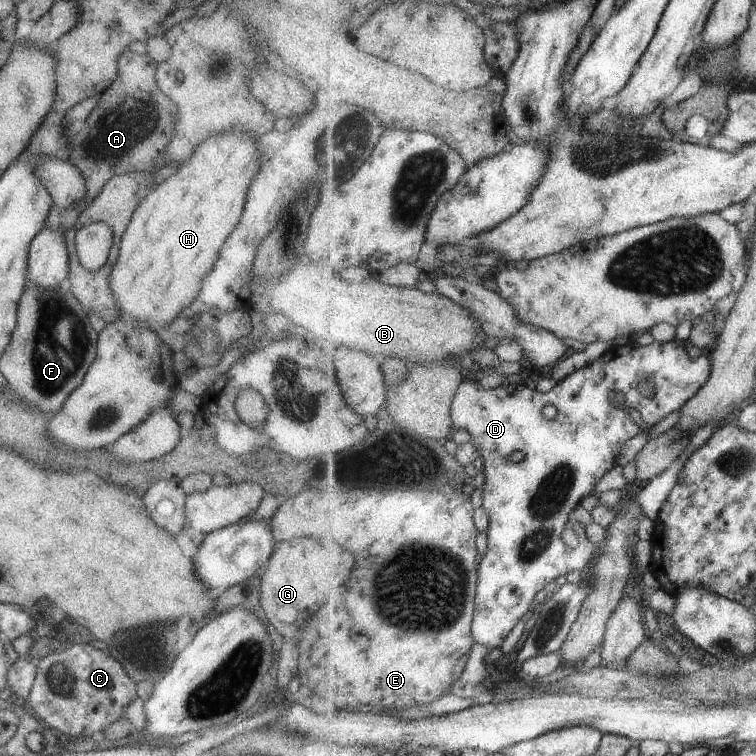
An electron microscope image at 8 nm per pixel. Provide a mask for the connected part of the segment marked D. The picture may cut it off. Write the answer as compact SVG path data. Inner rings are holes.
M676 339L672 342L662 344L661 342L653 342L651 345L642 346L634 344L631 341L623 346L613 346L606 351L601 358L594 361L592 364L577 370L565 377L564 380L559 381L558 386L550 392L543 393L537 389L532 390L530 386L526 386L524 383L504 385L495 389L486 390L480 385L480 380L465 380L462 383L457 397L453 402L453 417L456 428L464 428L471 435L471 441L480 449L481 456L485 462L485 470L487 475L487 484L485 488L483 507L490 516L490 525L488 526L488 550L481 561L481 570L479 574L479 589L477 592L477 613L475 614L475 621L473 626L474 636L477 638L477 642L487 646L489 649L501 648L502 644L506 642L506 638L512 634L512 630L522 622L522 618L526 616L526 612L530 610L532 606L532 600L536 598L536 594L540 594L540 590L544 590L550 582L556 580L560 574L569 576L572 571L584 570L592 558L594 558L596 552L600 551L600 546L594 544L588 534L586 534L586 526L582 523L574 523L574 530L580 538L580 542L573 550L568 548L568 544L564 542L564 530L568 528L570 520L572 520L572 512L581 506L584 502L584 498L588 498L590 494L593 494L596 490L596 486L604 480L604 476L614 468L618 462L621 454L623 453L624 446L629 440L632 440L635 436L638 436L641 431L648 428L652 428L662 422L666 416L670 416L672 412L681 410L685 407L685 404L696 397L701 392L703 387L708 384L710 377L713 376L713 359L710 352L704 353L703 356L694 360L690 358L688 354L688 346L686 342L690 343L690 340L681 341ZM645 381L650 381L655 385L655 395L644 396L644 393L640 390L641 384ZM614 394L622 394L625 397L625 406L622 406L622 402L614 402ZM549 404L553 404L558 408L559 416L553 419L541 416L542 410ZM641 414L642 422L638 422L634 416Z

